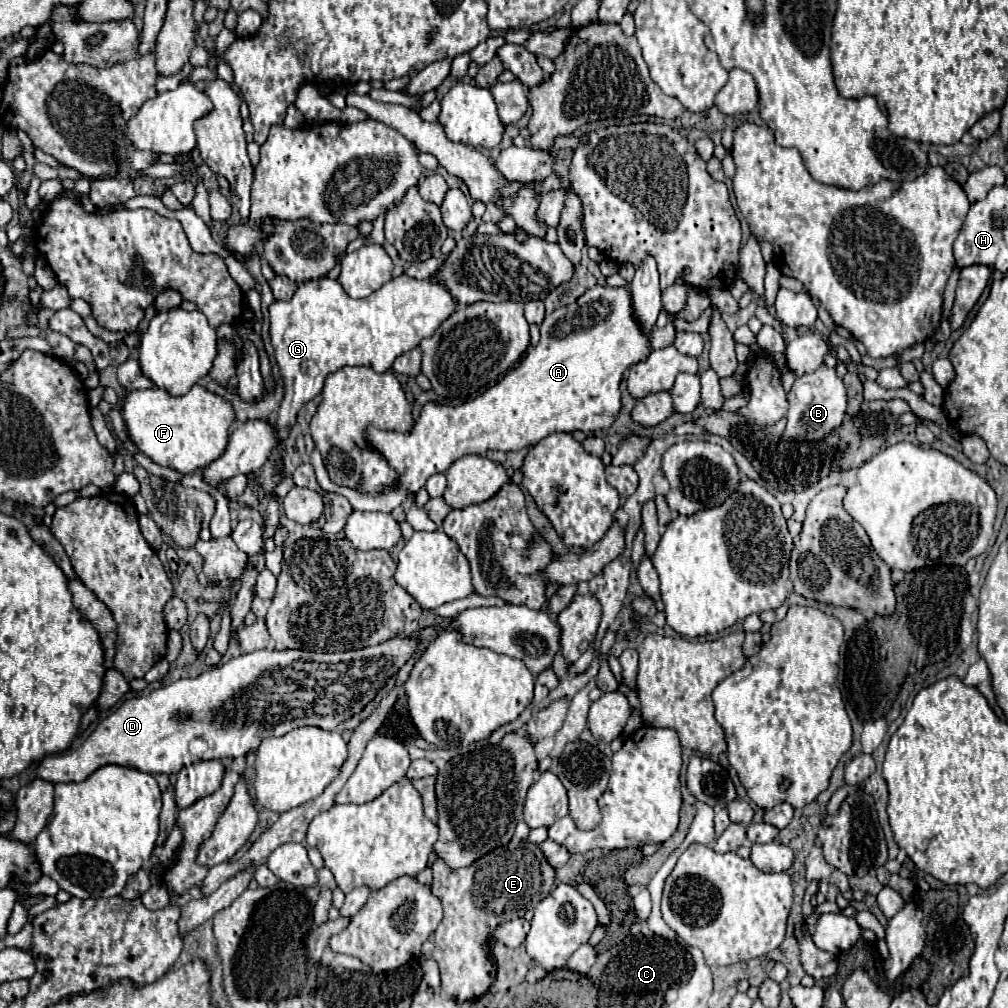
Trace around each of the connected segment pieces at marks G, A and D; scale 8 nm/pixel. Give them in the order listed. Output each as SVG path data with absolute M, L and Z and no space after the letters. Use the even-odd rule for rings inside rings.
M400 274L386 282L380 290L372 292L368 298L354 300L350 298L342 284L338 280L330 278L318 278L318 280L308 280L302 282L290 302L274 302L270 306L270 338L276 350L276 360L280 366L280 374L284 378L284 402L278 412L276 420L276 446L270 454L270 462L278 464L276 472L282 474L282 454L284 454L284 440L288 438L292 426L296 424L296 414L298 410L318 394L322 394L324 380L330 372L342 368L342 366L368 366L374 372L386 372L392 362L416 348L422 338L428 338L436 332L436 328L456 310L456 300L452 298L450 290L438 282L436 278L426 278L426 280L416 280L406 274Z
M594 286L584 292L574 304L554 310L544 318L540 326L542 338L538 346L530 348L514 370L510 370L496 386L480 394L478 398L464 402L460 406L426 404L420 412L418 422L408 434L382 432L368 428L368 442L376 448L388 464L400 474L396 488L416 494L424 488L426 480L436 472L446 472L446 468L466 456L466 454L486 454L486 450L522 450L538 444L542 438L556 432L594 432L610 428L620 412L620 380L628 366L646 360L652 352L650 338L642 332L640 322L634 318L630 288L610 288Z
M386 640L378 646L350 650L350 652L310 652L310 650L254 650L232 658L222 666L202 672L196 678L182 678L150 694L128 698L114 714L98 724L98 728L84 740L78 750L46 756L36 768L36 776L48 782L82 782L94 770L106 764L118 764L124 768L134 768L148 774L178 774L184 766L196 760L226 760L244 756L248 750L258 748L258 744L268 736L284 736L300 726L318 726L322 730L334 730L340 722L358 714L384 686L388 676L394 676L402 664L414 652L414 640ZM202 738L204 746L192 754L194 740Z

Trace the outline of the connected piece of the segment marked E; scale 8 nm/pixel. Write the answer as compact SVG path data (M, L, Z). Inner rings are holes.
M512 840L510 844L482 856L482 860L476 860L470 868L452 870L452 868L446 868L442 860L436 860L432 864L432 874L434 874L432 892L442 900L442 906L444 906L444 918L434 932L436 948L432 952L432 958L438 962L440 974L442 974L442 992L448 998L454 998L458 1002L476 1000L484 992L488 992L496 974L492 960L484 952L484 944L490 938L494 924L502 924L502 920L520 918L524 916L526 910L534 908L540 900L544 900L554 890L554 868L546 864L546 858L542 856L542 850L536 844L528 840L522 840L522 842Z

